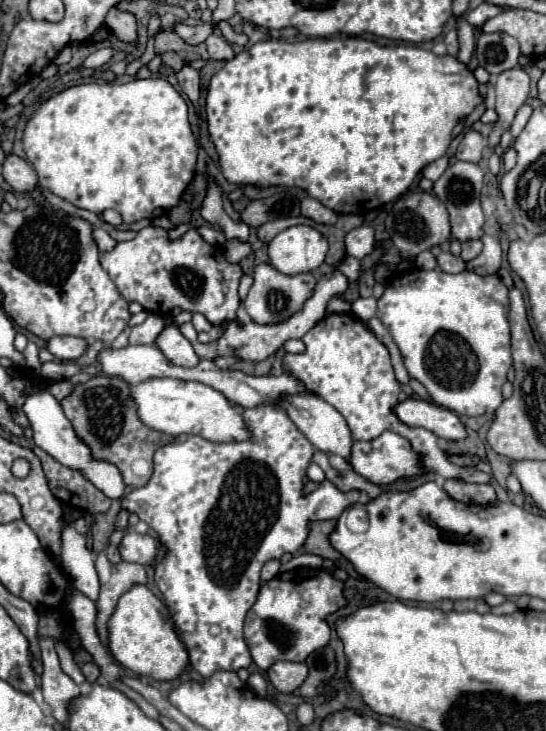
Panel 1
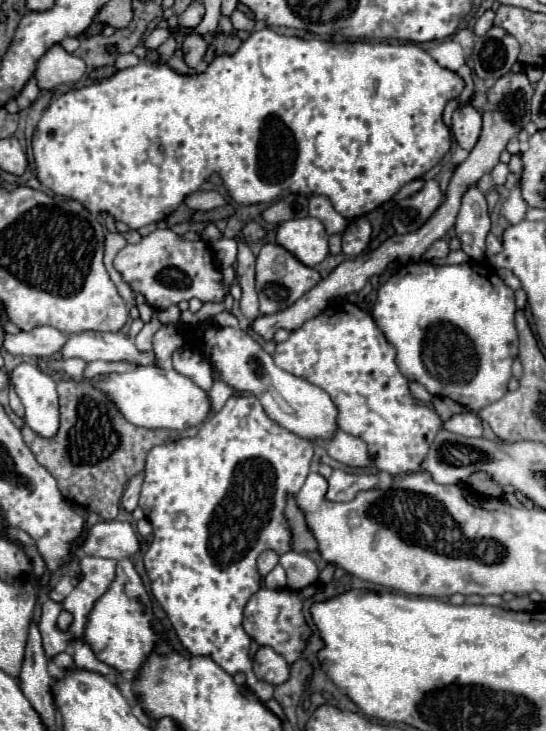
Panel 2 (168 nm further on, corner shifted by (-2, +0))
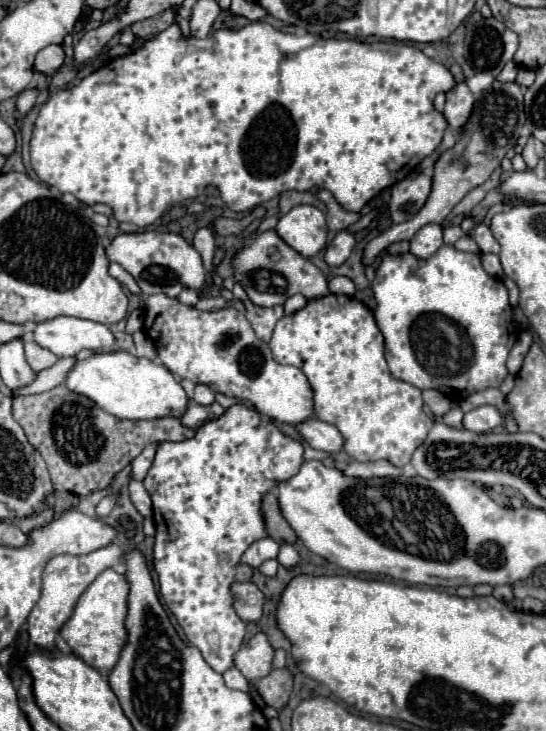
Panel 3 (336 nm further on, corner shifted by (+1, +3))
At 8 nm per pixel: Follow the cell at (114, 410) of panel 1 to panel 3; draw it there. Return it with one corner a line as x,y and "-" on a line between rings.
58,385
40,395
16,397
12,409
14,409
14,419
22,425
28,441
42,453
42,457
48,465
54,489
70,491
76,495
88,495
94,489
106,489
110,485
112,477
120,469
124,469
132,459
136,459
146,445
156,443
156,441
184,441
184,439
194,437
194,433
196,433
194,429
182,427
176,417
164,417
164,419
152,419
152,421
140,421
140,423
122,421
122,419
112,417
110,413
102,411
88,397
72,393
64,385

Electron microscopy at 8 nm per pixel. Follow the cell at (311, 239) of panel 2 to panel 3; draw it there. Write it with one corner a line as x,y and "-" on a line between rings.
296,205
280,217
276,233
300,255
314,257
326,247
328,227
324,213
314,205

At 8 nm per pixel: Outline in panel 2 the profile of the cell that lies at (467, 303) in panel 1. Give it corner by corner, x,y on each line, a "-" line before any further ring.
411,262
407,266
403,266
397,274
393,274
377,292
377,302
373,306
373,320
377,322
377,326
383,330
383,334
387,336
387,340
397,348
397,366
401,370
401,374
407,380
417,380
419,384
423,384
431,394
435,396
447,396
451,400
455,400
457,404
465,406
471,412
479,412
481,408
485,408
487,404
493,404
495,400
503,398
507,394
507,382
511,378
511,364
517,358
517,330
515,330
515,296
513,290
509,286
505,286
505,282
497,276
497,272
493,272
489,266
477,264
477,262
465,262
459,266
433,266
431,262

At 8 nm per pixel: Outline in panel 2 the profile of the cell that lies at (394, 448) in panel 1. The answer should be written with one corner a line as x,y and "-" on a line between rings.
337,432
335,438
327,440
325,444
331,458
343,462
351,468
371,468
371,456
367,456
367,444
355,436
347,436
345,432

